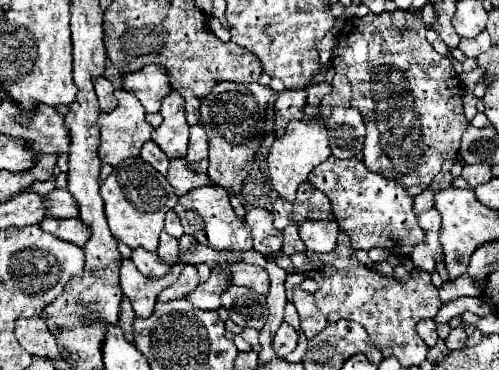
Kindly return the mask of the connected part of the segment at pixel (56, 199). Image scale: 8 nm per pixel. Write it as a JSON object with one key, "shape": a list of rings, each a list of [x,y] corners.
{"shape":[[[54,189],[48,195],[48,217],[64,219],[64,217],[78,217],[78,203],[70,195],[68,189]]]}

